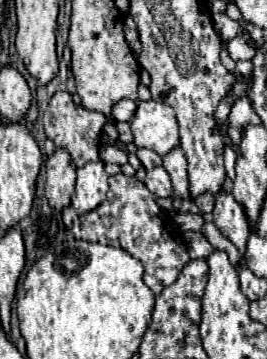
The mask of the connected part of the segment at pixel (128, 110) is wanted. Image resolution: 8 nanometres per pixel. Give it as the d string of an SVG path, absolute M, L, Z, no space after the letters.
M121 100L113 106L113 118L117 122L129 122L137 110L137 102L133 100Z

